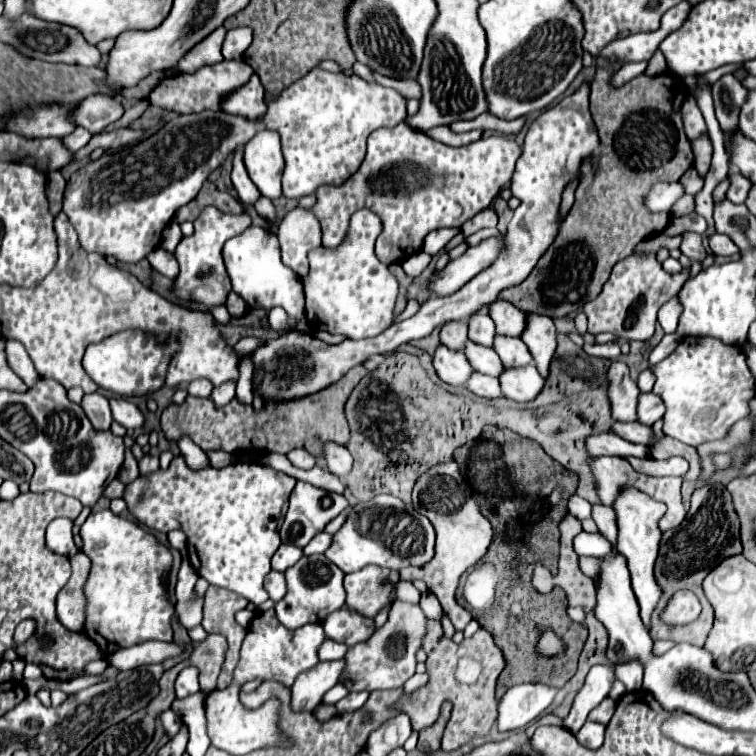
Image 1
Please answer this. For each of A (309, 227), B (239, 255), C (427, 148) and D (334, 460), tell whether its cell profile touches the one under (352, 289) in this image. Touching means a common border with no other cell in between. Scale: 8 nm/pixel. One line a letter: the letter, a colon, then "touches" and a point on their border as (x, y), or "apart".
A: touches (307, 259)
B: touches (304, 297)
C: touches (375, 239)
D: apart

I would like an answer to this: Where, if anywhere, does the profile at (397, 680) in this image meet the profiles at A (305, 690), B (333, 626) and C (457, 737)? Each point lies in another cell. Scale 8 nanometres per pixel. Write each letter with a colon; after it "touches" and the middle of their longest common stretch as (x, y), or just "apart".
A: touches (341, 671)
B: touches (363, 640)
C: touches (424, 634)

